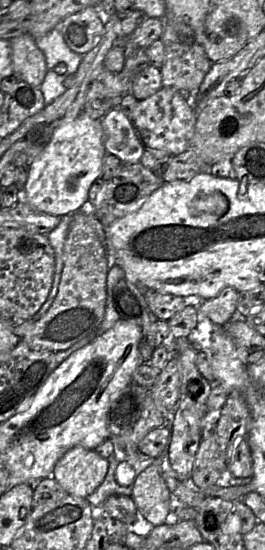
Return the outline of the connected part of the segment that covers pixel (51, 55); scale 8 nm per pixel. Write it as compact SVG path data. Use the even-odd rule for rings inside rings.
M55 28L43 36L36 37L35 43L45 56L48 70L53 70L58 63L63 62L71 63L71 75L76 73L82 58L67 46L58 29Z

